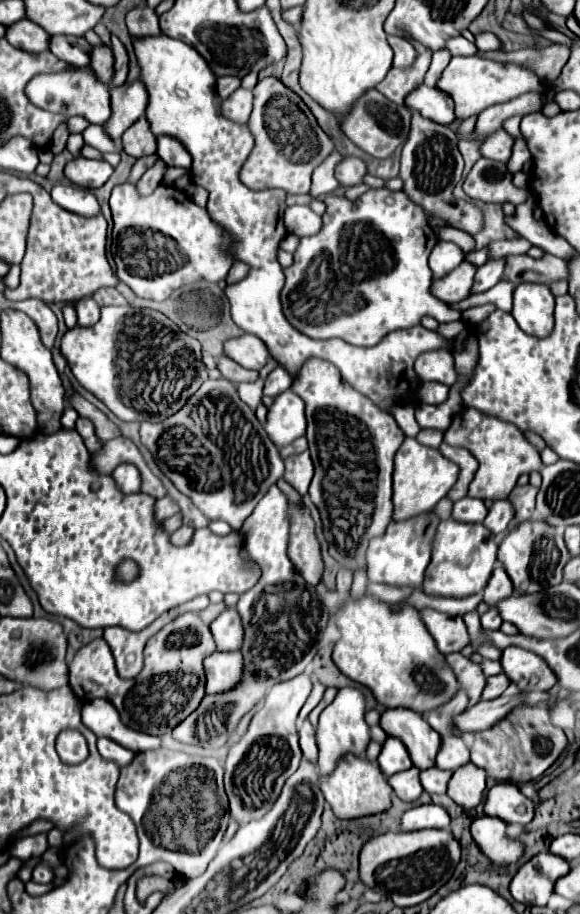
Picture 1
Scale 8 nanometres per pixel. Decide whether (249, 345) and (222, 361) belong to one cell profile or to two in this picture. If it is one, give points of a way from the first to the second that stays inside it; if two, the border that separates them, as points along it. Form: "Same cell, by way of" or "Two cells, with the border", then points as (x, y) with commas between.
Two cells, with the border (224, 355), (231, 358), (231, 360), (237, 362), (237, 364), (243, 366), (243, 368), (258, 371)

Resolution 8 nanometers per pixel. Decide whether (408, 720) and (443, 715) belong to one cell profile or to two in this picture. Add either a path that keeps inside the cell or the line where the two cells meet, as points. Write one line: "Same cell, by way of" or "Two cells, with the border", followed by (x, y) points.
Two cells, with the border (423, 716), (424, 719), (426, 719), (426, 721), (429, 723), (429, 726), (431, 726), (431, 728), (433, 728), (435, 732), (438, 732), (442, 737)

